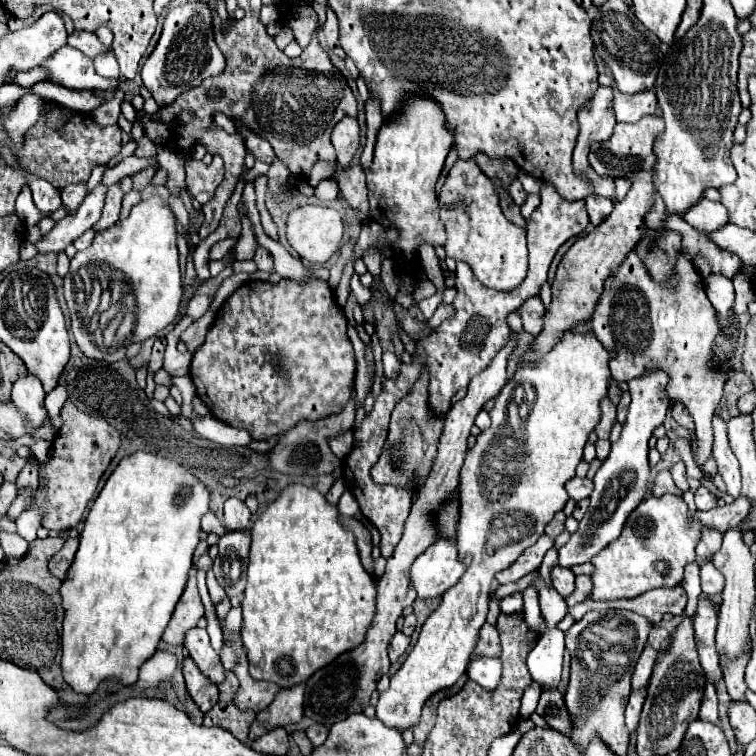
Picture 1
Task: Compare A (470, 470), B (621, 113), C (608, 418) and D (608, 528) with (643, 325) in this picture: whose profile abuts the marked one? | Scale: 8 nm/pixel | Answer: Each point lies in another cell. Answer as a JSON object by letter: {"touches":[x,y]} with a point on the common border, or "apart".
{"A":{"touches":[607,349]},"B":"apart","C":"apart","D":{"touches":[657,369]}}

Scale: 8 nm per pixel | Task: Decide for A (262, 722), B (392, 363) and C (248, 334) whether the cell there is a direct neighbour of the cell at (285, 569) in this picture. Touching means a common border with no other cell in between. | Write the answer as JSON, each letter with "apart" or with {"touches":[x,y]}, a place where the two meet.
{"A":{"touches":[291,686]},"B":"apart","C":"apart"}

